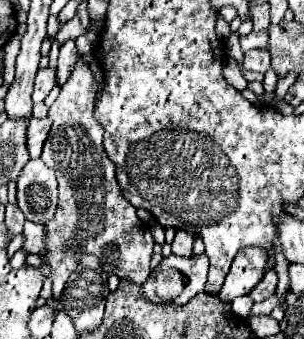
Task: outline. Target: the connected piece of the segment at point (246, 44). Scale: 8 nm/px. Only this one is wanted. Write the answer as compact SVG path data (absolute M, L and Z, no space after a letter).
M265 29L265 31L261 31L261 33L253 31L253 33L249 33L249 35L242 36L239 38L239 42L243 53L251 49L268 50L267 29Z

